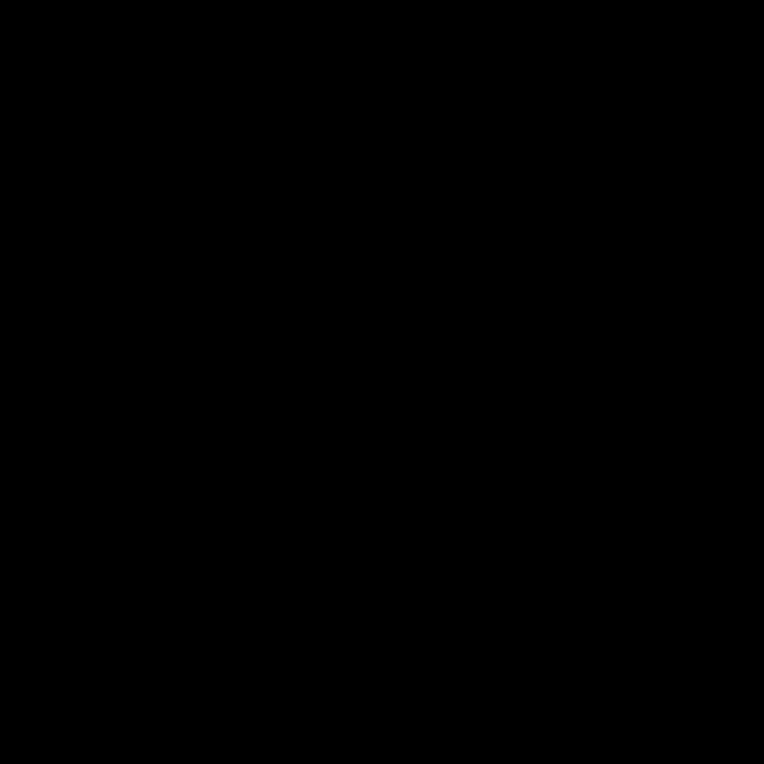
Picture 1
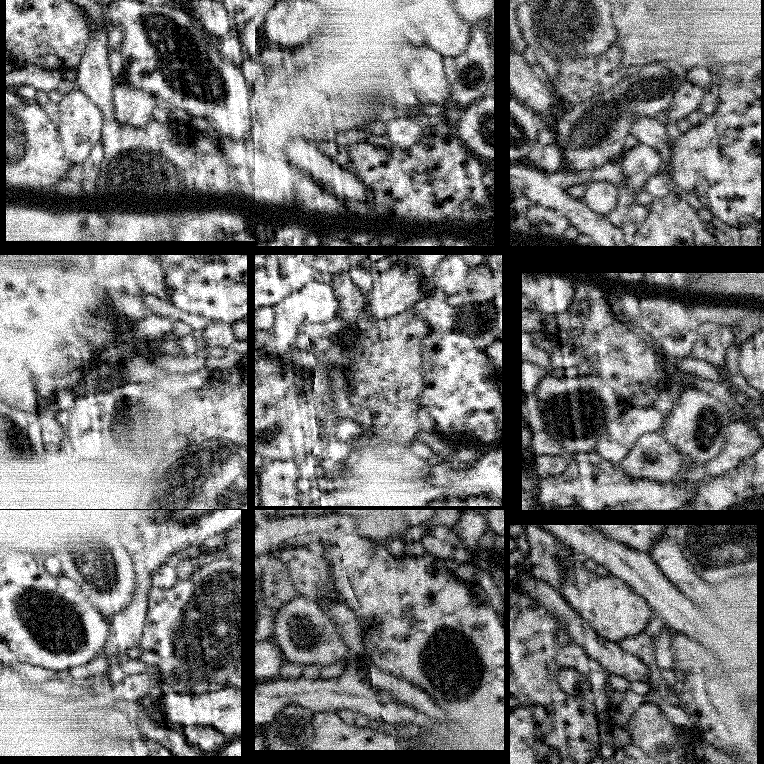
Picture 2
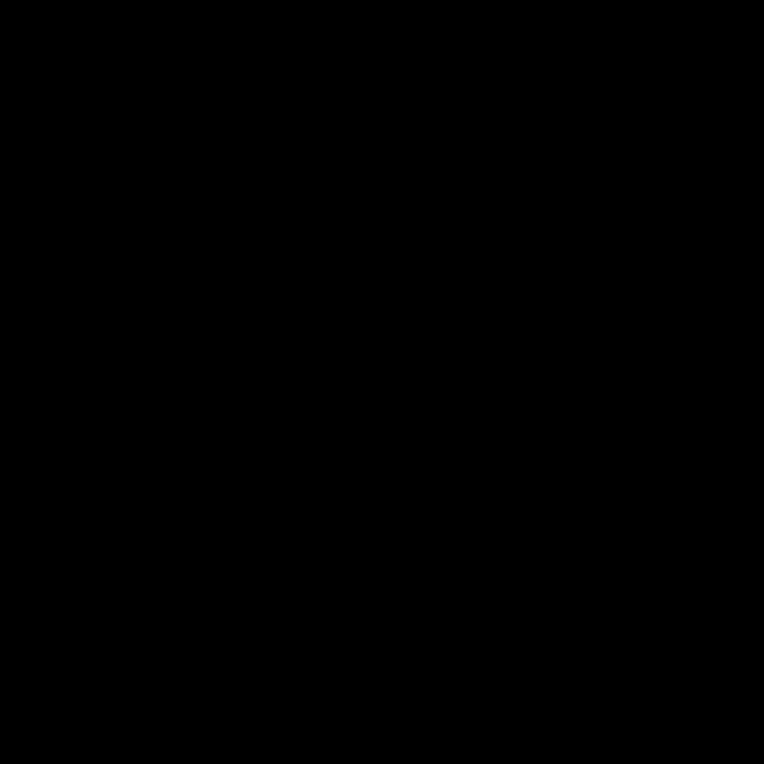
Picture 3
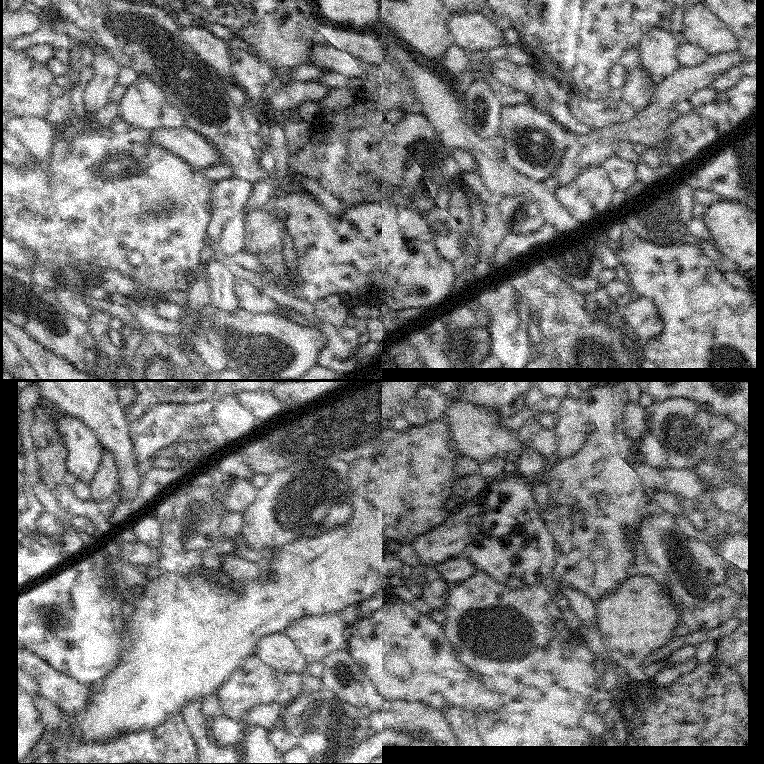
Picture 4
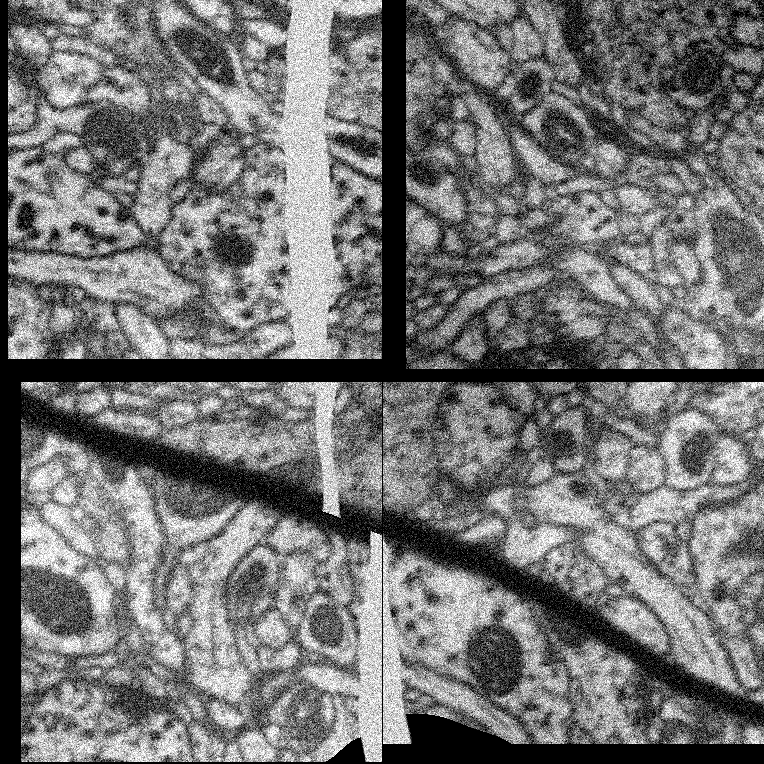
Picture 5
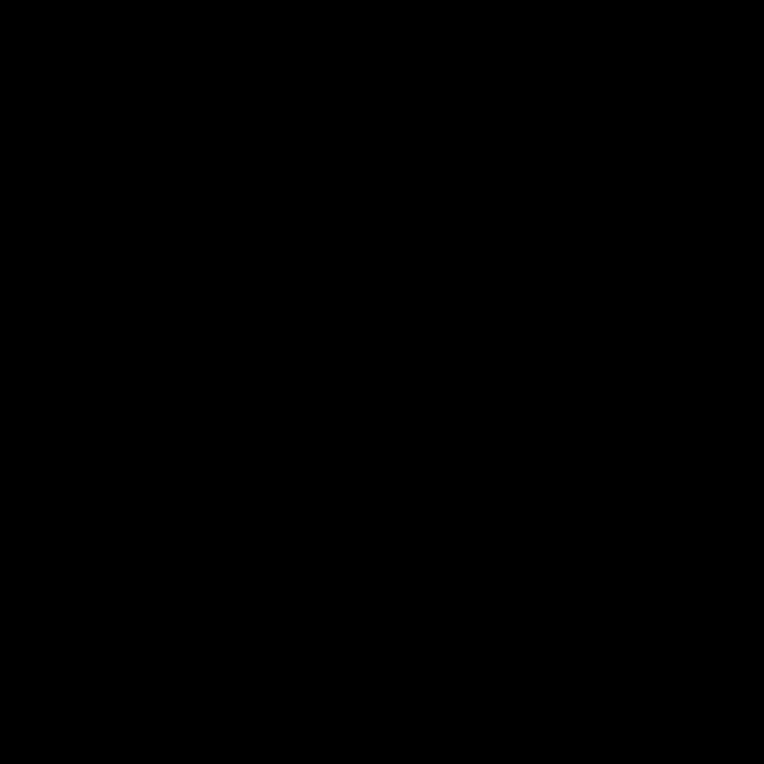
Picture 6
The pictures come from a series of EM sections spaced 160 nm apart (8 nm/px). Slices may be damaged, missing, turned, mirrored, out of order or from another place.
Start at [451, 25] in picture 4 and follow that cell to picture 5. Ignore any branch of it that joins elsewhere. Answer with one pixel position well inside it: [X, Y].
[487, 9]

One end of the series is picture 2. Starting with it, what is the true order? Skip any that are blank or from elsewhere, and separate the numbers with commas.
2, 5, 4

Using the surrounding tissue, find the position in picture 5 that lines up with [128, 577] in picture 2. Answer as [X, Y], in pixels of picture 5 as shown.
[153, 558]

